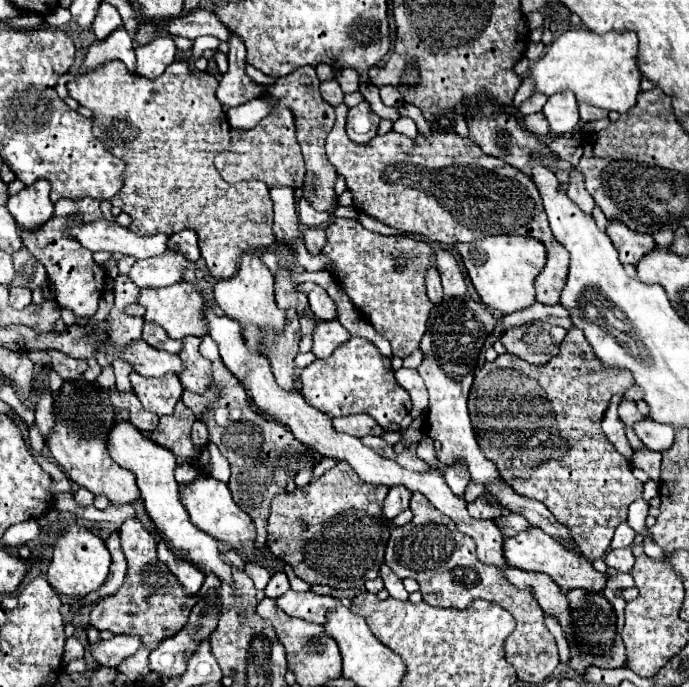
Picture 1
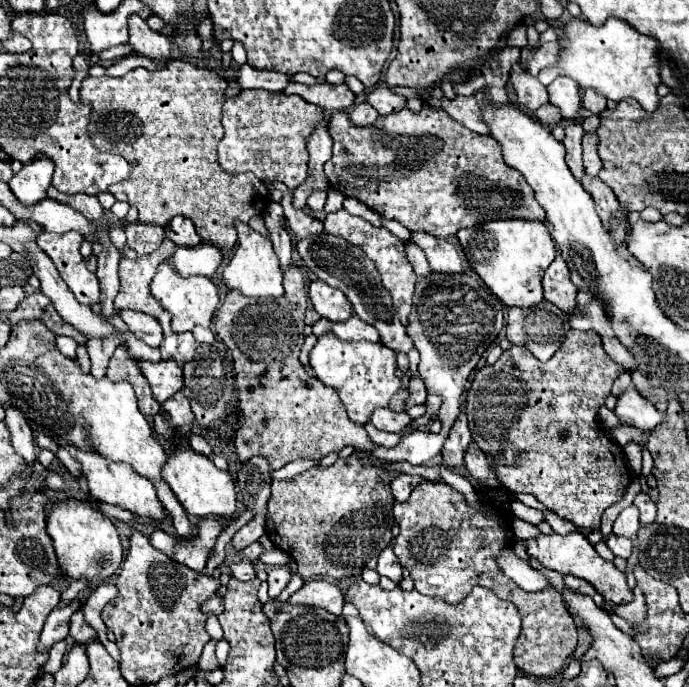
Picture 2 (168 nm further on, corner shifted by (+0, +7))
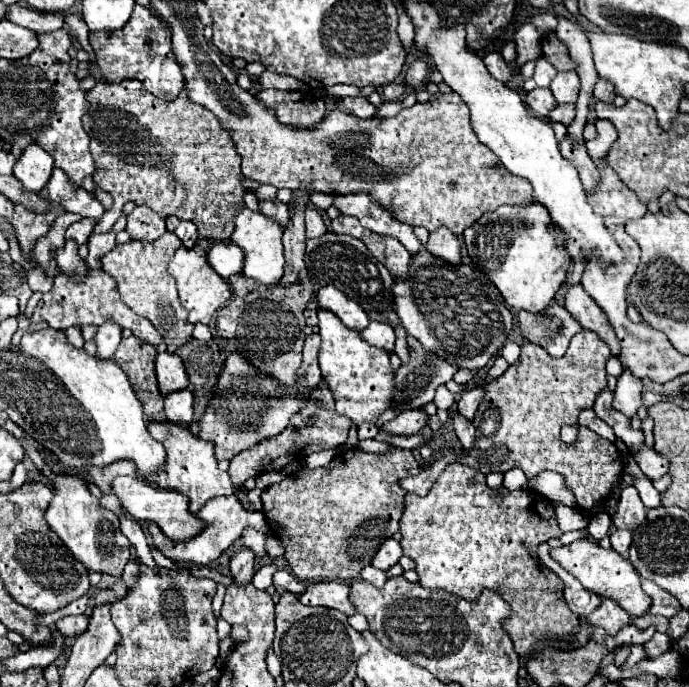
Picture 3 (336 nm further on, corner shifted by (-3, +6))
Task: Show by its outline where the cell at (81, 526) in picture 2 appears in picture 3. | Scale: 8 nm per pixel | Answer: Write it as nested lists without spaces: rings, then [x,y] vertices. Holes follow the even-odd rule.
[[[67,474],[53,478],[53,500],[45,510],[45,520],[75,554],[75,558],[79,558],[89,570],[121,578],[123,566],[131,558],[131,544],[119,530],[119,518],[111,510],[99,506],[99,500],[89,492],[83,478]]]

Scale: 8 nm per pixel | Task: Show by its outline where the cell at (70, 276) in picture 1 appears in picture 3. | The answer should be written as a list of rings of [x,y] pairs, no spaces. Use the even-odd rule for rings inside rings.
[[[67,240],[67,244],[57,250],[55,258],[61,272],[75,272],[77,280],[85,278],[85,262],[77,254],[77,244],[73,240]]]

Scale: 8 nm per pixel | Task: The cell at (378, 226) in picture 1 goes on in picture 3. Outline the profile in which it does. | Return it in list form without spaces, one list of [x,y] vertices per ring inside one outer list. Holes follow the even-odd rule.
[[[439,228],[439,230],[431,232],[429,242],[427,242],[427,250],[431,250],[431,254],[435,254],[435,256],[451,262],[451,264],[461,262],[459,240],[449,228]]]

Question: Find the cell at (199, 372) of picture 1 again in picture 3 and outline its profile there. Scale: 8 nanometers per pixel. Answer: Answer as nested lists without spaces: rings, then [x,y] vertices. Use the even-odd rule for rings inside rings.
[[[165,232],[155,242],[129,240],[125,244],[117,244],[103,258],[103,270],[117,280],[123,302],[159,330],[159,334],[167,342],[167,352],[175,352],[181,344],[191,340],[193,332],[193,324],[187,320],[187,310],[179,302],[175,280],[167,270],[167,264],[179,246],[181,240],[173,232]]]

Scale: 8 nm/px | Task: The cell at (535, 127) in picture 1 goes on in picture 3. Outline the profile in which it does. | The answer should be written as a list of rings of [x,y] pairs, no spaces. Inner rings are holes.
[[[559,104],[551,114],[549,118],[553,122],[561,122],[563,126],[569,126],[573,120],[575,120],[575,104]]]

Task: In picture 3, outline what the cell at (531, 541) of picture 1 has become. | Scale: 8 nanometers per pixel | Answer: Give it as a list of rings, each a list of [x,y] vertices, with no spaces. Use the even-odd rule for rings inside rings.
[[[575,540],[569,546],[553,548],[551,556],[563,568],[567,568],[587,590],[595,592],[599,598],[609,598],[609,600],[617,602],[631,616],[647,614],[647,610],[651,606],[651,598],[643,592],[641,578],[639,578],[637,570],[633,568],[633,564],[627,558],[623,558],[621,554],[617,554],[615,550],[605,550],[591,540]]]

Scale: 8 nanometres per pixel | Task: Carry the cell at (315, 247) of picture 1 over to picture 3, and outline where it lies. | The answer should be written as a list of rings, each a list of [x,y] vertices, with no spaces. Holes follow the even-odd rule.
[[[307,208],[305,212],[305,224],[307,224],[307,238],[319,238],[327,232],[323,216],[315,208]]]

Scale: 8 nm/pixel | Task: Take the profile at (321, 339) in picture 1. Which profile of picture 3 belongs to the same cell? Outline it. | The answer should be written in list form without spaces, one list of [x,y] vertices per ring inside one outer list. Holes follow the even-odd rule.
[[[371,322],[363,332],[361,336],[373,344],[373,346],[379,346],[387,352],[393,352],[395,348],[395,332],[389,324],[383,324],[383,322]]]

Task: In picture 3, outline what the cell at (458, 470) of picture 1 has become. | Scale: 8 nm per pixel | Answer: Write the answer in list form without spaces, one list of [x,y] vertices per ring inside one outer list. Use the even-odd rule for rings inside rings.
[[[473,388],[473,390],[467,390],[461,394],[461,400],[457,402],[459,406],[459,412],[467,418],[467,420],[473,420],[473,414],[477,412],[477,406],[479,402],[483,400],[485,396],[485,388]]]

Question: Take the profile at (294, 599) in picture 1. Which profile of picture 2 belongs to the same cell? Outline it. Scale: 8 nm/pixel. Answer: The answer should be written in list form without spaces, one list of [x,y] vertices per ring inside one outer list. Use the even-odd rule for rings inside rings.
[[[320,579],[320,581],[306,581],[302,589],[298,589],[294,595],[290,595],[288,603],[320,607],[334,615],[342,615],[344,595],[336,585]]]

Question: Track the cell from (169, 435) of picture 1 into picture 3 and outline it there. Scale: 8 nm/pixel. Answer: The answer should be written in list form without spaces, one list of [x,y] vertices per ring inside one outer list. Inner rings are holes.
[[[189,388],[165,396],[165,414],[169,422],[189,426],[193,422],[193,394]]]

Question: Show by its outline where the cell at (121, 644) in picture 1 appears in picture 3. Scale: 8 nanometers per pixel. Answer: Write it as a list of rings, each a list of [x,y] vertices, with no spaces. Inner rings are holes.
[[[79,614],[79,616],[65,616],[61,620],[57,620],[57,630],[61,634],[65,634],[67,638],[73,638],[73,636],[79,636],[83,630],[87,630],[87,616]]]

